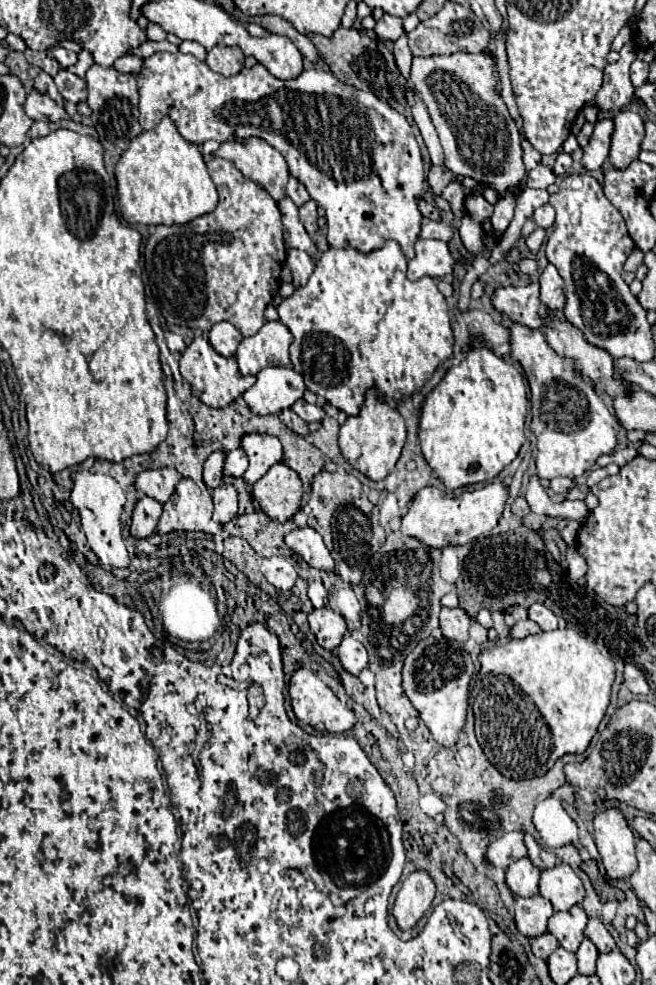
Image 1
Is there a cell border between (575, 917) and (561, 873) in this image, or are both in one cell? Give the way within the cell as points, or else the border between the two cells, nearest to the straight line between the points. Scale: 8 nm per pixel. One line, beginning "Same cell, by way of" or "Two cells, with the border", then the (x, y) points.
Two cells, with the border (555, 911), (566, 911), (570, 910), (570, 908), (573, 908), (575, 905), (581, 905)

